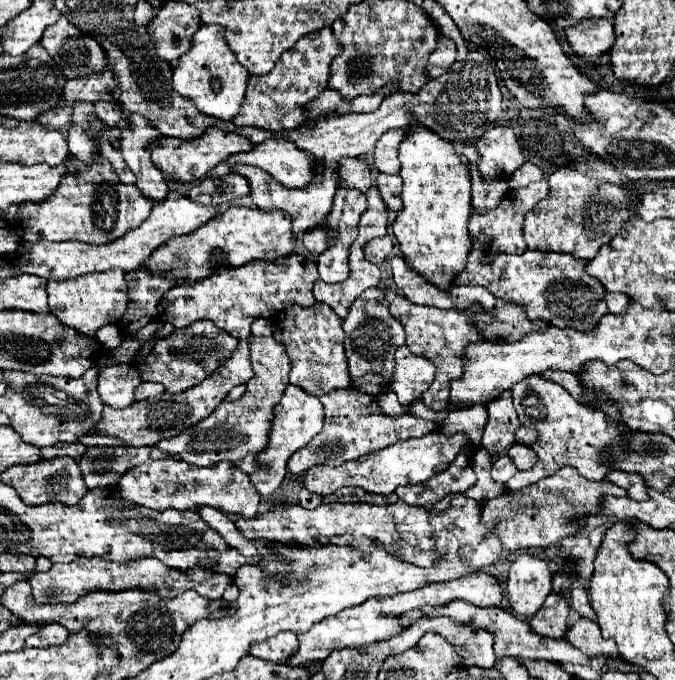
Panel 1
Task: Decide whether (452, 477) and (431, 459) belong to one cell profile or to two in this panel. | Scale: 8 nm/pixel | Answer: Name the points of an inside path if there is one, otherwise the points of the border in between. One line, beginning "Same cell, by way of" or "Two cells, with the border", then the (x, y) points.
Two cells, with the border (426, 481), (434, 478), (434, 475), (437, 475), (440, 471), (445, 471), (446, 467), (449, 467), (449, 464), (456, 458), (456, 455)

